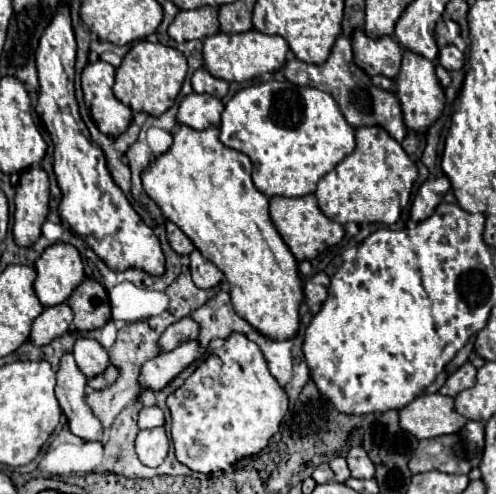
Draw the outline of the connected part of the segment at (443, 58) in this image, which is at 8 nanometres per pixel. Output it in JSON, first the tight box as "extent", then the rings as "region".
{"extent":[439,44,463,70],"region":[[[453,44],[439,50],[439,64],[445,70],[461,70],[463,68],[463,52],[459,52]]]}

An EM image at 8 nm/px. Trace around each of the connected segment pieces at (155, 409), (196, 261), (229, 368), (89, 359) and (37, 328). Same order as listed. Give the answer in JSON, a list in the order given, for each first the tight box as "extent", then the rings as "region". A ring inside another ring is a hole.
[{"extent":[139,406,165,430],"region":[[[151,406],[151,408],[141,408],[139,412],[139,428],[147,430],[147,428],[157,428],[163,426],[165,418],[163,418],[163,410],[159,406]]]},{"extent":[189,250,223,288],"region":[[[193,250],[189,254],[191,258],[191,264],[189,264],[189,270],[191,270],[191,278],[193,282],[197,284],[197,288],[213,288],[213,286],[219,286],[221,280],[223,280],[223,272],[209,260],[205,260],[201,256],[201,252]]]},{"extent":[167,334,287,474],"region":[[[245,334],[229,336],[219,348],[213,348],[183,386],[167,398],[177,460],[203,474],[227,470],[227,466],[267,446],[287,414],[287,402],[285,390],[269,374],[259,346]]]},{"extent":[73,338,109,378],"region":[[[77,338],[73,346],[73,356],[79,366],[79,370],[87,376],[93,378],[101,374],[109,366],[109,356],[107,350],[93,338]]]},{"extent":[31,304,73,346],"region":[[[67,304],[45,308],[31,326],[31,342],[37,346],[45,346],[51,340],[69,332],[71,322],[73,322],[73,310]]]}]

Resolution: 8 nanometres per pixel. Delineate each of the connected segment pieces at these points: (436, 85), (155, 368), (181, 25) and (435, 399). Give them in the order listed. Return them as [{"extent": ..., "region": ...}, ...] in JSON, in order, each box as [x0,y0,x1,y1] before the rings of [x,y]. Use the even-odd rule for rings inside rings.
[{"extent":[397,50,445,132],"region":[[[411,50],[403,52],[403,64],[397,76],[397,98],[403,108],[405,126],[415,132],[425,132],[441,114],[445,106],[445,92],[441,88],[441,82],[435,76],[435,64],[421,54],[415,54]]]},{"extent":[139,340,201,390],"region":[[[193,340],[193,342],[185,342],[179,348],[159,354],[157,358],[145,362],[141,376],[139,376],[141,386],[149,388],[149,390],[165,388],[165,384],[169,384],[169,380],[173,380],[173,376],[177,376],[181,370],[185,370],[197,358],[199,350],[201,350],[201,346],[197,344],[197,340]]]},{"extent":[169,6,219,42],"region":[[[201,6],[197,10],[179,10],[169,26],[169,36],[175,42],[183,40],[203,40],[219,32],[217,8]]]},{"extent":[399,392,467,440],"region":[[[437,392],[415,398],[403,410],[399,410],[399,422],[403,430],[423,440],[455,434],[465,426],[467,418],[455,410],[451,396],[441,396]]]}]

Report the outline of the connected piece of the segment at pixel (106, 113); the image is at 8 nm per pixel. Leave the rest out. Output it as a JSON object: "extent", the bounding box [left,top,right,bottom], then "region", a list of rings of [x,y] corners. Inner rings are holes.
{"extent":[81,60,133,136],"region":[[[97,60],[85,66],[81,74],[81,88],[97,128],[103,134],[119,136],[127,130],[133,112],[113,96],[113,80],[115,68],[103,60]]]}

